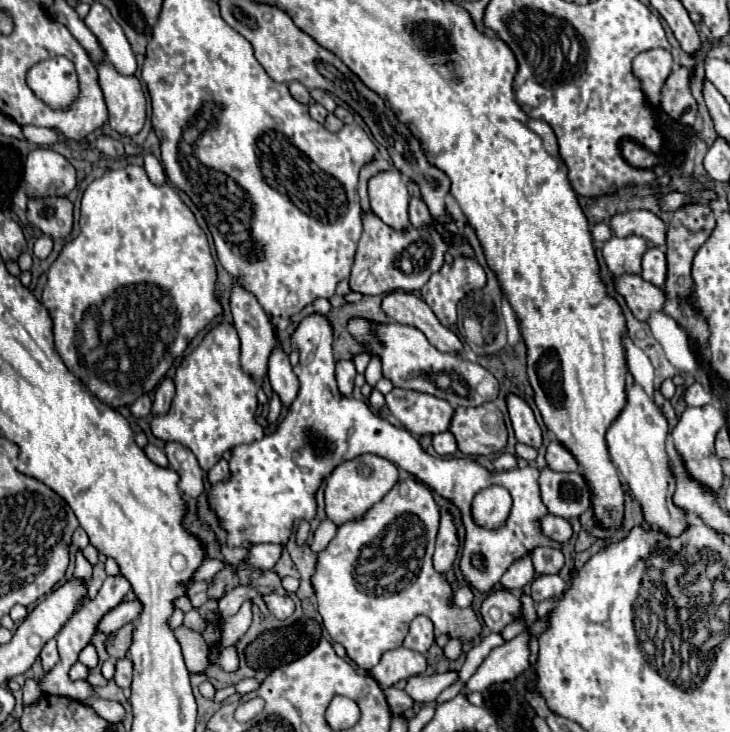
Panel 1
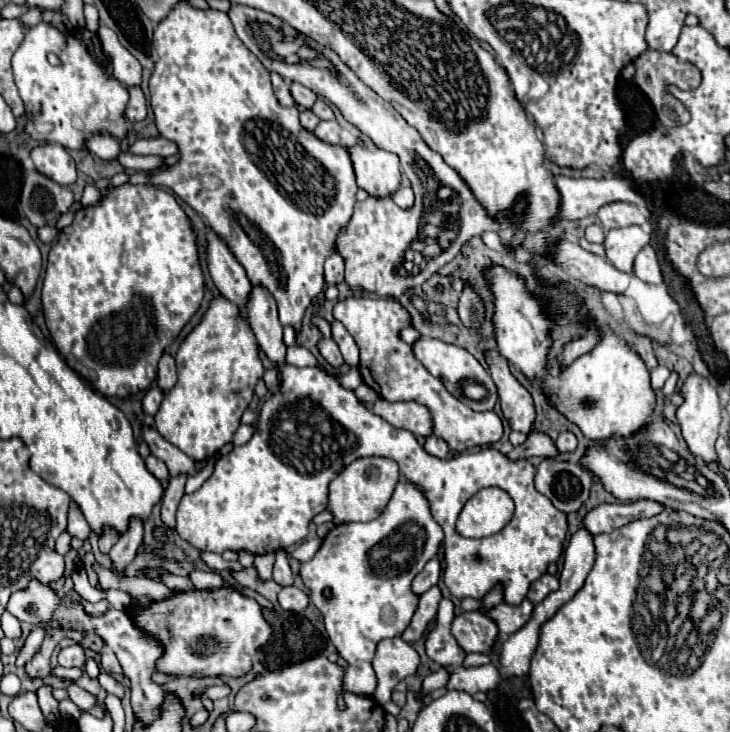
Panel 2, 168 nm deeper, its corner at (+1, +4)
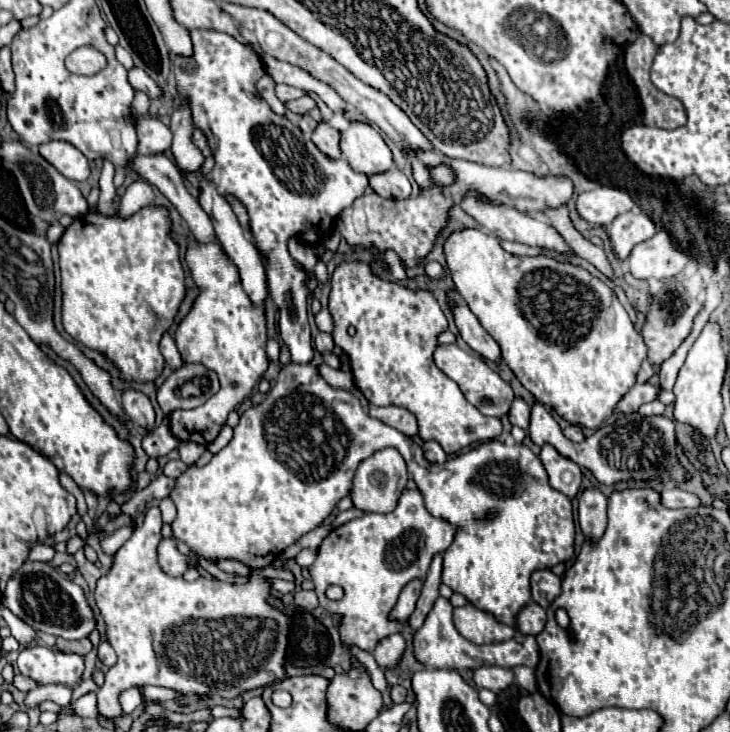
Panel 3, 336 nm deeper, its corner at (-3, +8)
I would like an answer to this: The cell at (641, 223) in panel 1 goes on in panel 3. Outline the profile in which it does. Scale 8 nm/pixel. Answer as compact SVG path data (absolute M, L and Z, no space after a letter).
M599 187L585 191L575 199L577 215L593 225L609 225L619 213L625 213L633 207L635 203L629 193L617 187Z

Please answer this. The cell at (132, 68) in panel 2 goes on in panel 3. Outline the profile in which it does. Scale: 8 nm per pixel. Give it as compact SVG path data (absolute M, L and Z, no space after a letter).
M133 67L131 71L129 71L129 83L131 83L131 87L133 89L137 89L137 91L143 91L143 93L147 93L151 99L155 99L155 97L161 97L163 95L163 91L161 91L161 87L143 71L143 69L137 69L137 67Z

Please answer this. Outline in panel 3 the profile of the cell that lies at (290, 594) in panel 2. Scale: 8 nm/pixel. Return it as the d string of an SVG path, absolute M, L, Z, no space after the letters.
M297 591L295 593L295 603L306 612L312 612L319 605L315 591Z

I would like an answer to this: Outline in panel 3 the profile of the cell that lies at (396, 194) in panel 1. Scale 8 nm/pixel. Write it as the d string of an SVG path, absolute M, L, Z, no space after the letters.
M351 121L347 131L341 131L341 153L349 165L365 175L383 173L393 167L393 155L383 137L363 121Z

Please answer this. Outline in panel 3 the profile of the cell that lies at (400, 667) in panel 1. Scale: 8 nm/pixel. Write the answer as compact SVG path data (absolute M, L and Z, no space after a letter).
M395 633L377 643L373 657L379 667L395 667L403 651L405 651L405 639L401 637L401 633Z

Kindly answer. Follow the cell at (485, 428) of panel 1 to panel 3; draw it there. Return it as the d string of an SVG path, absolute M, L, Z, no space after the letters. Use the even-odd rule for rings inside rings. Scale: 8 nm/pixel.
M343 261L335 267L335 271L329 277L331 293L329 293L329 313L333 317L333 331L331 337L335 345L339 345L345 355L349 357L351 373L355 379L357 389L363 393L363 397L373 405L397 405L407 411L411 411L417 417L419 425L419 437L423 441L435 439L439 445L443 445L443 451L453 455L461 449L479 443L479 441L491 441L501 435L501 421L497 417L485 417L479 413L461 393L459 385L449 379L433 361L433 353L439 347L437 337L447 331L447 317L441 311L437 299L431 291L411 291L399 283L385 281L377 275L373 275L371 265L363 261ZM347 327L355 327L355 337L347 335Z

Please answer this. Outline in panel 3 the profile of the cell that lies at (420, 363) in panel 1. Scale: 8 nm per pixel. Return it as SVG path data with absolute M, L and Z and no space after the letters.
M439 345L437 351L435 351L435 363L437 367L447 375L451 377L463 391L463 395L467 397L467 401L471 405L475 405L483 415L489 415L489 417L503 417L509 413L511 409L511 401L513 401L513 389L511 385L499 377L497 371L493 371L485 359L481 357L475 357L475 355L469 355L467 351L463 351L461 347L457 345Z

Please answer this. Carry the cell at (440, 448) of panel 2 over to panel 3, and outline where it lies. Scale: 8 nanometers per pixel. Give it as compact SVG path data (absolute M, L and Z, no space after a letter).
M427 441L423 445L423 453L425 453L427 461L431 461L431 463L443 463L447 459L445 451L441 449L441 445L437 441Z

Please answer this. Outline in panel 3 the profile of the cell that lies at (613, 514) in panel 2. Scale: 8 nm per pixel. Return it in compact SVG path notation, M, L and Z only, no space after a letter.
M667 483L667 487L663 487L661 499L663 499L663 505L671 507L671 509L675 509L675 507L699 507L701 505L697 495L683 491L683 489L677 489L671 483Z

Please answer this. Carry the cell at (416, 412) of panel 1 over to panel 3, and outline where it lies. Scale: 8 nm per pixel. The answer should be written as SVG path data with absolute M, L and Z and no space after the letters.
M369 405L369 415L379 419L379 421L383 421L385 425L391 425L393 429L401 431L407 437L417 435L417 419L415 419L413 413L409 413L403 407L395 407L395 405L377 407L377 405Z

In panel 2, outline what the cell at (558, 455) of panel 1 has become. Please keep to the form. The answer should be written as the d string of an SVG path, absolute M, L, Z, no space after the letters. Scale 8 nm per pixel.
M561 433L559 437L557 437L557 441L555 441L555 445L557 445L557 449L559 449L559 453L573 453L575 451L575 447L577 447L577 439L575 439L575 435L573 433Z

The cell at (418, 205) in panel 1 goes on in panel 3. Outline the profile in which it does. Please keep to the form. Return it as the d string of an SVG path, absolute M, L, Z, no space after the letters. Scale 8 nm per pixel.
M399 169L387 173L375 173L369 177L369 187L387 199L407 199L411 195L411 183Z

